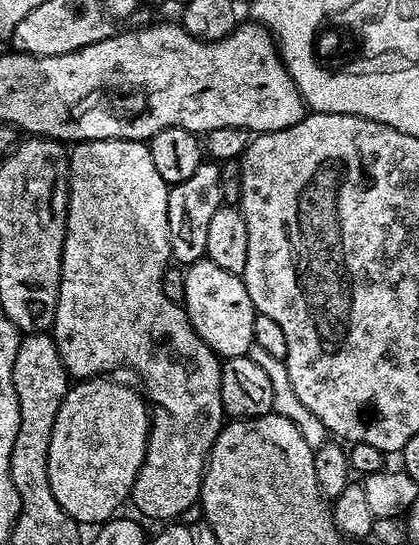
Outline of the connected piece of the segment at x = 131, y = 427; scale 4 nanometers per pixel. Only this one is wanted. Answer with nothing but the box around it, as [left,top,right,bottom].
[48,378,150,526]

